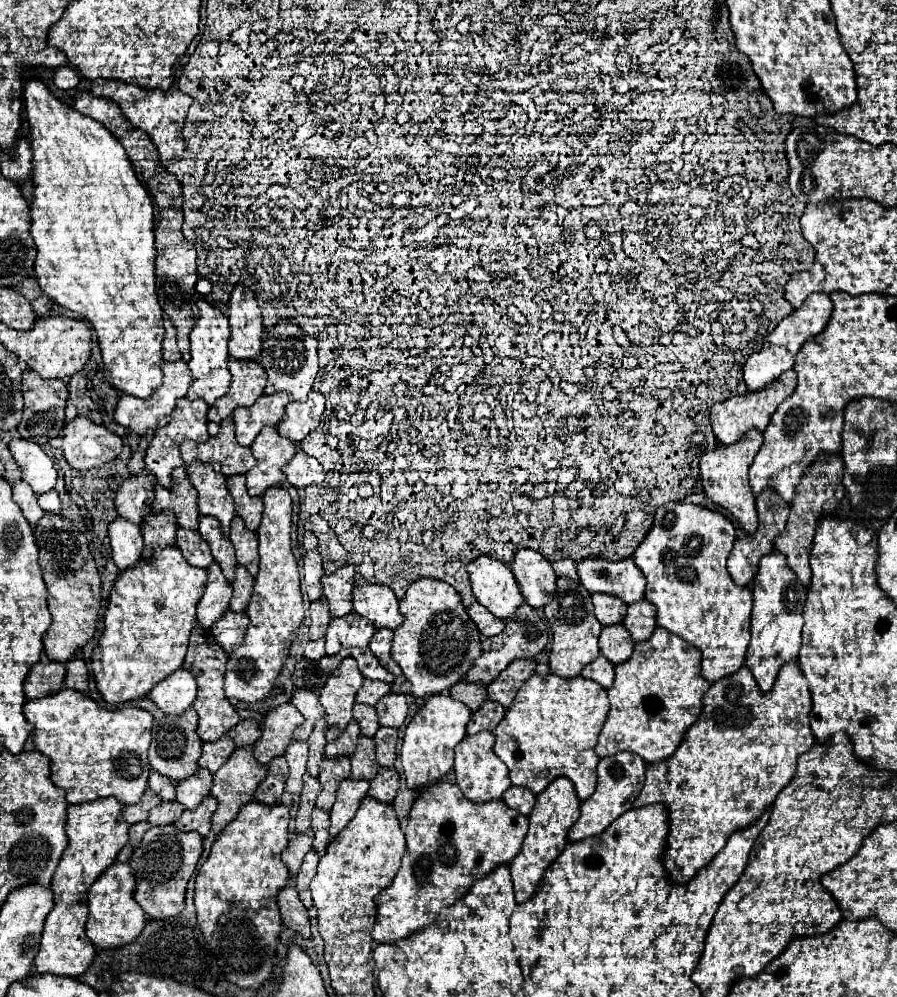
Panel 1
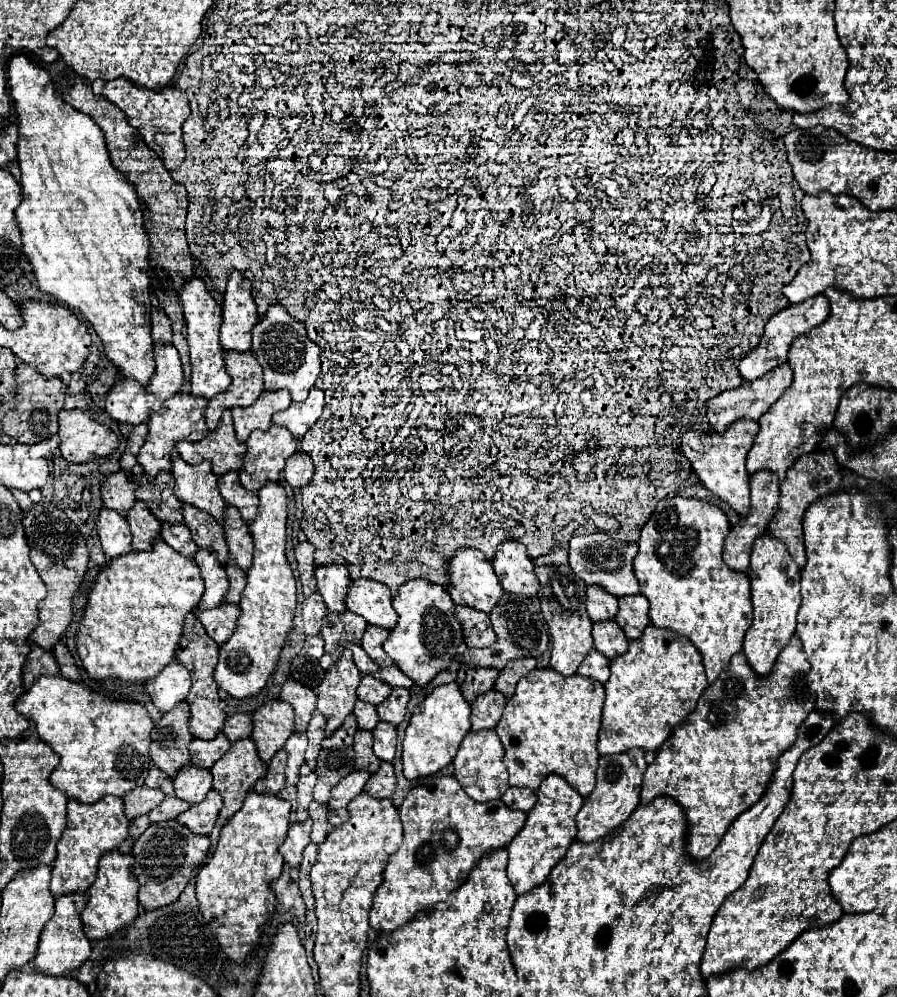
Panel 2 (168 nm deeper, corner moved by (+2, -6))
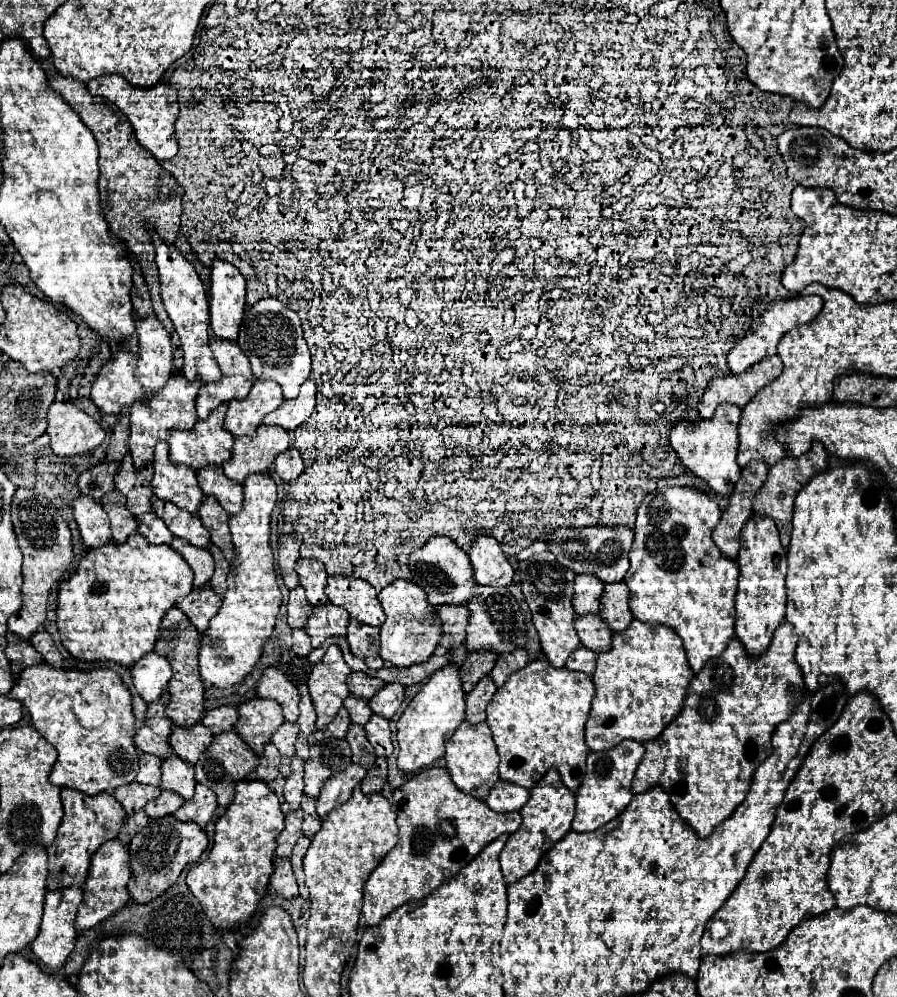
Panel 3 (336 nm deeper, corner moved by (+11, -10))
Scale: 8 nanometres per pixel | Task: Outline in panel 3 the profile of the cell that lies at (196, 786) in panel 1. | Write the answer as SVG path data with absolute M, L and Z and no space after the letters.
M177 754L167 756L161 766L161 788L177 792L185 800L191 798L195 792L193 766L189 762L181 760Z

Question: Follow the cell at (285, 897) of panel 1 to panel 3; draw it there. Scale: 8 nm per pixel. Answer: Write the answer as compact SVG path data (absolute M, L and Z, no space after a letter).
M275 856L273 858L273 874L271 874L271 888L281 894L283 898L295 898L299 892L297 892L297 880L295 880L295 874L291 870L291 860L289 858L281 858L281 856Z

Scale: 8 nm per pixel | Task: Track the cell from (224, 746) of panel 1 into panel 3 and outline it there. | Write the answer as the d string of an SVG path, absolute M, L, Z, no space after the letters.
M197 722L191 728L181 728L173 724L171 736L169 736L169 744L173 752L189 764L195 764L199 760L199 754L205 752L205 748L209 748L211 742L213 742L213 734L201 722Z

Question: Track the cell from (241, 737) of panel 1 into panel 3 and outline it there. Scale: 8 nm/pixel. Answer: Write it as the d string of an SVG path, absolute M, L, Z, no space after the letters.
M219 706L219 708L213 708L209 712L205 712L203 716L203 724L213 732L213 734L221 734L225 730L233 730L235 728L235 722L237 722L237 708L233 706Z

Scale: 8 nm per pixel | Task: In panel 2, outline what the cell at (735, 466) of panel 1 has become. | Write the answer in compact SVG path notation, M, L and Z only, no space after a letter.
M738 420L724 434L702 434L702 432L686 432L682 436L682 452L692 464L692 470L700 478L702 486L706 486L714 496L732 506L740 516L750 512L750 474L746 472L746 456L754 444L758 434L758 422Z

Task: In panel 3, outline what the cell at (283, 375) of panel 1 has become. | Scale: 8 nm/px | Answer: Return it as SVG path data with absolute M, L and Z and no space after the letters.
M277 298L259 300L255 306L249 306L245 310L237 344L249 358L255 380L275 380L283 388L283 396L287 400L297 398L301 384L307 382L311 372L311 356L303 338L301 320L297 312L293 312Z

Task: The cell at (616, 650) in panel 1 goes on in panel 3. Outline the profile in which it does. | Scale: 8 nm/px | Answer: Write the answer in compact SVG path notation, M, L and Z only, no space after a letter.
M585 614L575 616L575 630L581 638L581 644L593 650L595 654L607 652L611 648L611 630L609 626L599 618L599 614Z

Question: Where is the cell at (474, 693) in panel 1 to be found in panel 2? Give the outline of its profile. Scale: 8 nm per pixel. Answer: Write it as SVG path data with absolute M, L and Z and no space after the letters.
M462 666L462 668L458 670L460 690L462 690L462 696L466 698L468 704L472 704L480 694L492 690L496 678L498 678L498 670L494 670L494 668L474 670L474 668Z

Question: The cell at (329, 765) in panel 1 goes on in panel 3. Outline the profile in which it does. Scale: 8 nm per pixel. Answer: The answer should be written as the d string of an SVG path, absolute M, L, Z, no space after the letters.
M327 738L311 746L311 758L305 762L305 794L317 798L321 786L333 774L351 764L351 748L345 738Z

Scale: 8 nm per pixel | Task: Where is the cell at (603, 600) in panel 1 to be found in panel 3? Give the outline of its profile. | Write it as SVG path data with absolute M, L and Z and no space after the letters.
M577 574L575 576L575 594L573 594L573 608L575 614L597 614L601 602L601 588L603 582L591 574Z

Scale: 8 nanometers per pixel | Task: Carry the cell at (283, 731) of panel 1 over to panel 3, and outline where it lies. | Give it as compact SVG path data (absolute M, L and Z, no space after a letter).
M251 698L243 702L237 710L239 720L235 724L235 730L253 748L255 754L261 754L273 732L277 732L277 728L283 724L283 712L279 702Z

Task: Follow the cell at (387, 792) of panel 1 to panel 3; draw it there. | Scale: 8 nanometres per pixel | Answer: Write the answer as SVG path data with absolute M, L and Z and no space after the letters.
M379 756L375 766L369 768L367 776L363 778L361 782L361 790L365 794L373 794L373 792L381 792L383 784L387 782L387 758L385 756Z

